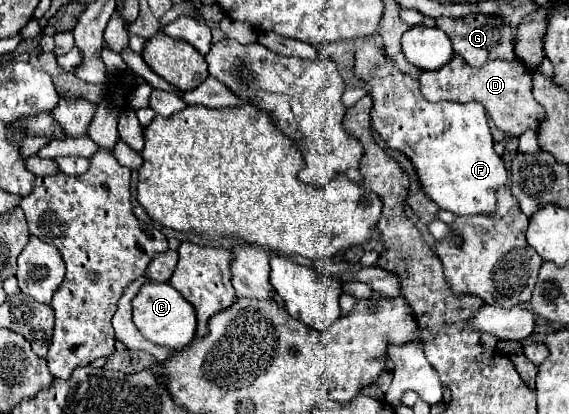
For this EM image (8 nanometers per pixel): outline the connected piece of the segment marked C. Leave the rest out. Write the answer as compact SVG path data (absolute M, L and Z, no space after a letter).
M145 282L139 294L133 298L133 322L137 330L153 344L181 350L189 346L195 338L197 322L195 322L195 308L189 304L171 284L167 282Z

